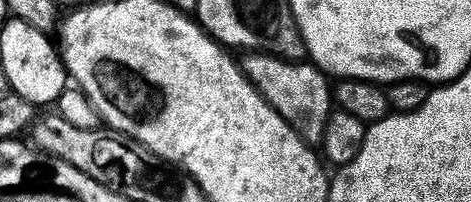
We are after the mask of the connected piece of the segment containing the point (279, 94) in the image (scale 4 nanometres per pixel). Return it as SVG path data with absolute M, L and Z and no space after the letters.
M246 53L240 66L246 80L266 98L269 105L305 143L321 144L327 121L332 112L332 83L325 71L309 61L291 61L281 55Z

